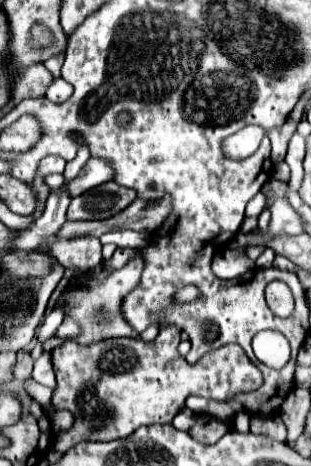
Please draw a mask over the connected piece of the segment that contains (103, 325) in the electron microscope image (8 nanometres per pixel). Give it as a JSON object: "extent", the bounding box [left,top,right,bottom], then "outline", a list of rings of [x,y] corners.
{"extent":[55,253,143,345],"outline":[[[140,253],[131,259],[125,267],[117,269],[107,275],[105,279],[95,279],[89,273],[77,275],[69,281],[69,287],[65,293],[61,293],[59,301],[55,307],[63,309],[65,317],[75,319],[75,323],[79,325],[79,335],[75,337],[75,343],[79,345],[93,345],[105,339],[113,339],[113,337],[139,337],[139,333],[123,319],[121,315],[121,303],[125,299],[125,295],[135,289],[139,285],[139,279],[143,272],[143,255]]]}

